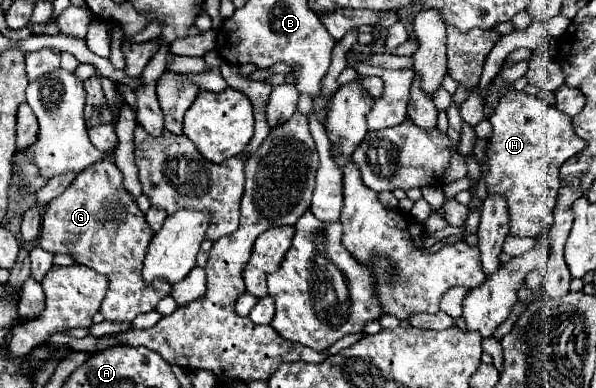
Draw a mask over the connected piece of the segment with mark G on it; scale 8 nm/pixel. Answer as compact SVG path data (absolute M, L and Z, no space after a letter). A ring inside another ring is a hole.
M109 157L81 171L73 185L47 205L39 247L53 255L67 253L77 265L91 267L105 275L109 279L109 291L103 299L101 313L107 321L133 321L137 315L153 311L157 303L171 293L169 283L161 283L161 279L157 279L157 283L145 283L141 275L143 257L153 235L137 201L123 187L121 171Z

